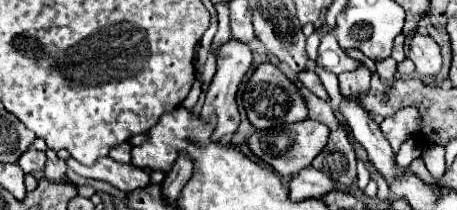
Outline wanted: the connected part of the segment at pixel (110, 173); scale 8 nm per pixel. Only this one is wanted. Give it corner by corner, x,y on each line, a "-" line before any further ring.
110,156
98,158
92,166
84,166
80,162
76,162
74,158
68,160
68,166
84,176
84,178
94,178
94,180
104,180
108,184
112,184
114,188
122,190
122,192
132,192
132,190
140,190
142,186
150,184
150,174
144,172
142,168
136,168
132,164
122,164
112,160

